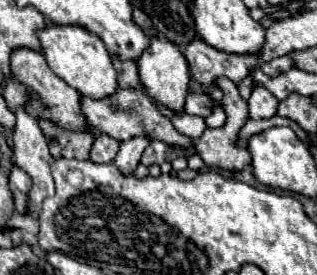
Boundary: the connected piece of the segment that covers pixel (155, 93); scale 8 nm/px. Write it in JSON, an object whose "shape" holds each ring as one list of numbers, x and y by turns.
{"shape":[[153,37,151,43,147,45,147,49,143,51,143,55,139,57,137,61,137,67,139,67,139,77,141,77,141,83,145,85,149,97,165,107,169,107,171,111,179,113,183,109,183,103,185,103,185,95,189,91,189,65,187,65,187,59,183,57,179,45,175,45,173,41,167,41,167,39,157,39]]}

